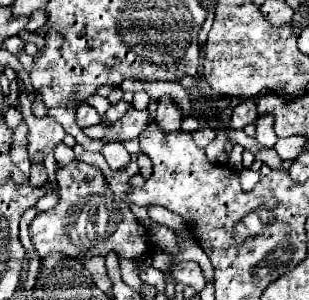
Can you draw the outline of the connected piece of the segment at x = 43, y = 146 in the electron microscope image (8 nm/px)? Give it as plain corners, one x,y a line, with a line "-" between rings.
25,92
19,96
19,102
23,106
23,120
29,126
29,136
27,136
29,156
31,158
35,158
37,154
47,156
63,140
63,136
65,136
63,126
59,122
55,122
51,116
49,118
35,118
31,114
31,102

